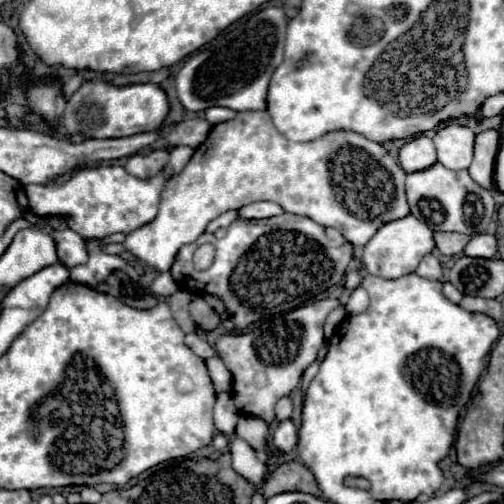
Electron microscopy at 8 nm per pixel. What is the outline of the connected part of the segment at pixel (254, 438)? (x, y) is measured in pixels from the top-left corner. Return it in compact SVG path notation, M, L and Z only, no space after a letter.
M242 415L236 427L236 435L252 445L252 449L262 449L268 439L268 425L254 415Z

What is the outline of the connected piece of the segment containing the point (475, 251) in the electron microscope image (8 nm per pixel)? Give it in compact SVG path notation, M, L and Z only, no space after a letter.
M480 233L470 237L470 241L464 247L464 255L468 257L484 257L490 259L496 253L496 237L488 233Z

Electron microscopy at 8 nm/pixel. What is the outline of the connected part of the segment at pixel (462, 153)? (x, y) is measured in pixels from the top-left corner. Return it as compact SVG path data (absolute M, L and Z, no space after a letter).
M444 125L434 135L438 161L448 169L468 169L472 163L474 131L464 125Z

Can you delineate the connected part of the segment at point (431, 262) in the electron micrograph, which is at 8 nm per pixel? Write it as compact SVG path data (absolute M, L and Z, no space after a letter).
M428 253L420 261L420 265L416 267L416 275L426 277L426 279L440 279L442 277L442 265L440 265L440 261L432 253Z

